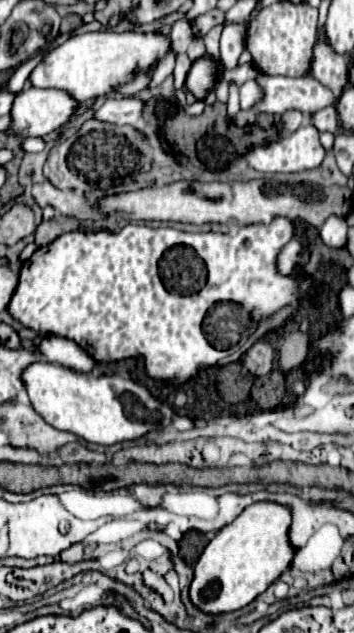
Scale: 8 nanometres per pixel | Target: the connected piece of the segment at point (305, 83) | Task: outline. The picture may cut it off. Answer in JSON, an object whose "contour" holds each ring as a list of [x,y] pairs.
{"contour":[[[259,75],[263,83],[263,103],[259,111],[263,113],[285,113],[289,109],[299,109],[301,113],[315,113],[333,103],[333,95],[317,79],[305,77],[271,77]]]}

